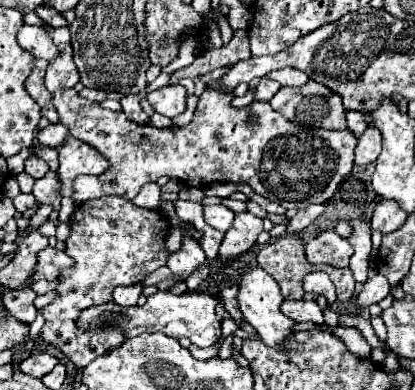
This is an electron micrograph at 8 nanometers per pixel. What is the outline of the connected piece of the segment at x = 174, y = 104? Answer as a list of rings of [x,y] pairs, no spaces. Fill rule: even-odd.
[[[180,84],[154,90],[146,98],[158,114],[168,118],[174,118],[186,110],[186,88]]]

